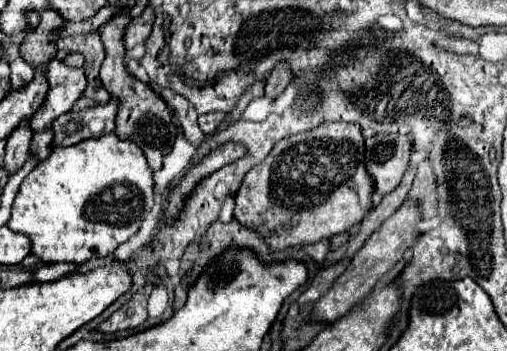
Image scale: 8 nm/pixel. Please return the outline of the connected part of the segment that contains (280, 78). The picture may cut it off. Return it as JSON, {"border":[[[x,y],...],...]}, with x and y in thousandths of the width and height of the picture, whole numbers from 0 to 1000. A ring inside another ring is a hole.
{"border":[[[550,182],[538,194],[538,205],[527,217],[523,228],[523,274],[542,285],[558,268],[558,256],[566,251],[566,239],[574,234],[574,199],[566,182]]]}

